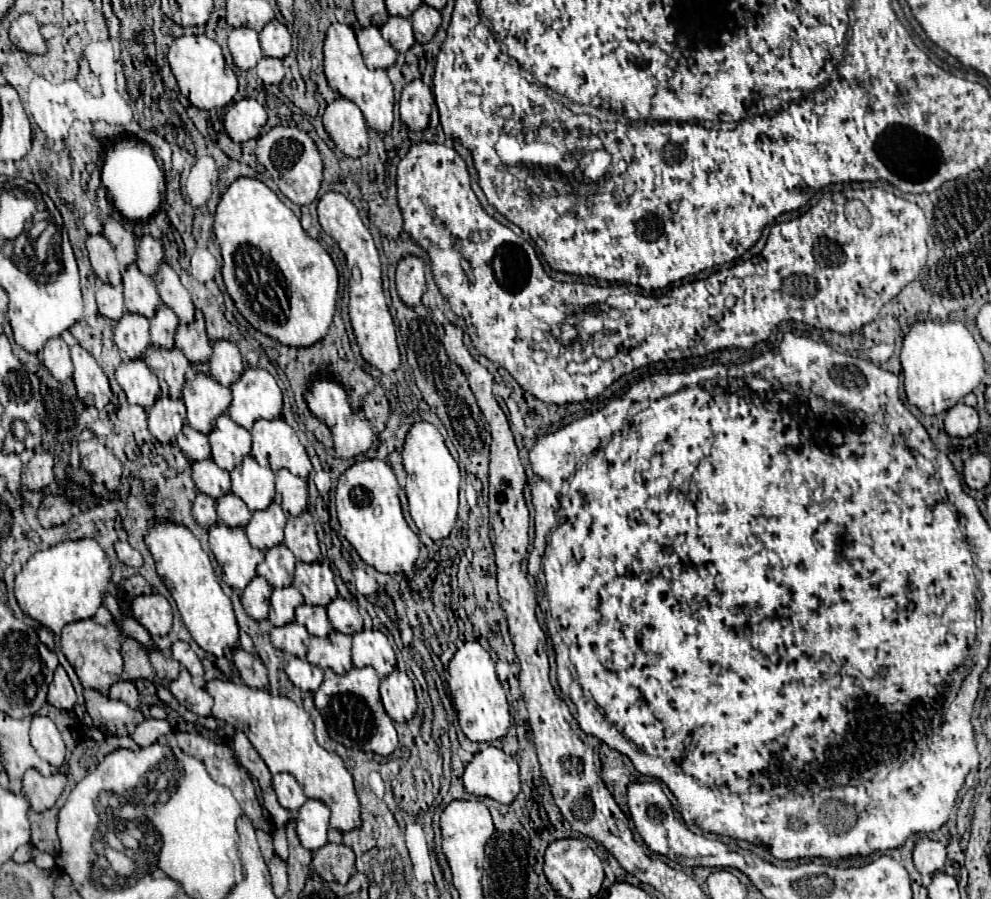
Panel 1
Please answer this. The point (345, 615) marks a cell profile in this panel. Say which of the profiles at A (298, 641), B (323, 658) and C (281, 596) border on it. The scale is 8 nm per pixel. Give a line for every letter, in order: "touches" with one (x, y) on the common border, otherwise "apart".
A: apart
B: touches (342, 632)
C: apart

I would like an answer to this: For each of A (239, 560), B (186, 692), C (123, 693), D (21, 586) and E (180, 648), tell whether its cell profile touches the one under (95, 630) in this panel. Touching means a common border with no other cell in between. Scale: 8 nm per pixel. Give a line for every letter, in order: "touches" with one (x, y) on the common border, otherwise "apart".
A: apart
B: apart
C: touches (112, 684)
D: touches (72, 622)
E: apart

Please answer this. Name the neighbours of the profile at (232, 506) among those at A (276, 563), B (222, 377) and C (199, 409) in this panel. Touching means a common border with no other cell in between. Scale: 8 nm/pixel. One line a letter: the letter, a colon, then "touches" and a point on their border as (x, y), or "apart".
A: apart
B: apart
C: apart

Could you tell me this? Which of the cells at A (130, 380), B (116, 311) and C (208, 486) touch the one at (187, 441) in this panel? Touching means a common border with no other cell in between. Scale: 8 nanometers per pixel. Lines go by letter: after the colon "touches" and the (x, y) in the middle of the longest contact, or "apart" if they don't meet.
A: apart
B: apart
C: touches (201, 460)

